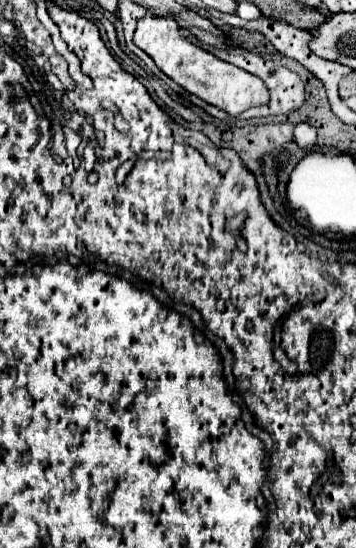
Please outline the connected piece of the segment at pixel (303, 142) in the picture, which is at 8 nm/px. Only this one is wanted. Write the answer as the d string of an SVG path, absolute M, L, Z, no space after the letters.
M295 124L295 130L293 130L293 138L295 142L303 148L303 150L313 150L315 148L315 138L317 138L317 132L309 126L309 124Z

